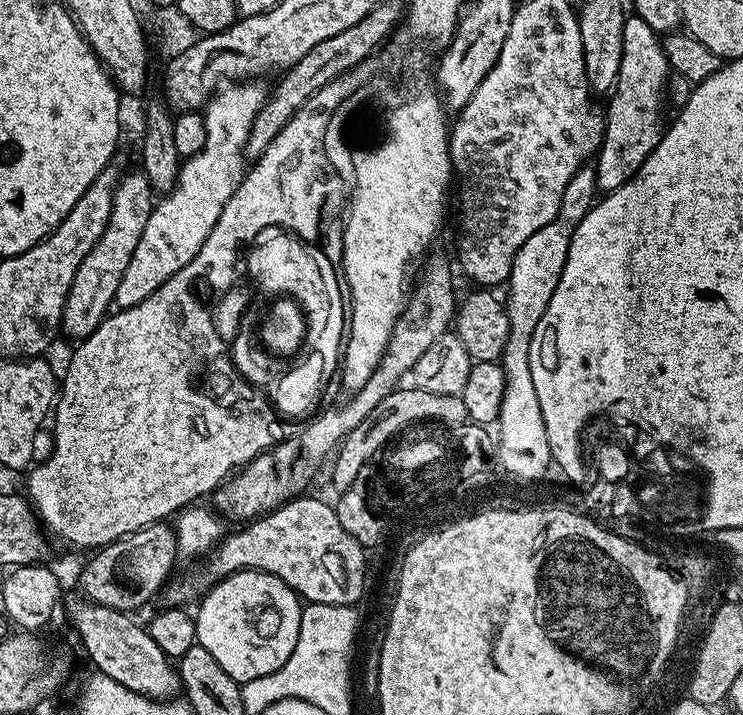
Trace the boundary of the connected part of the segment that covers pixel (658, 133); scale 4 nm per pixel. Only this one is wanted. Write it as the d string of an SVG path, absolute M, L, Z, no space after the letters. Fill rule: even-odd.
M632 14L624 21L622 30L622 66L618 70L616 87L611 93L612 101L608 104L606 111L606 135L600 142L600 147L594 157L594 167L596 170L596 186L601 193L607 194L618 190L646 162L646 158L658 146L658 142L664 137L666 119L664 120L664 87L668 84L670 69L668 58L664 53L664 46L661 37L642 18Z

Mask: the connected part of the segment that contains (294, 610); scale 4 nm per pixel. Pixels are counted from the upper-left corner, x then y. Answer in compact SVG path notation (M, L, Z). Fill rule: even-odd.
M247 568L245 572L235 572L225 580L219 580L204 593L198 607L200 609L194 612L196 643L210 650L210 654L214 654L214 662L218 662L218 666L222 666L222 670L241 685L254 678L274 674L274 670L284 665L288 655L280 652L280 632L295 634L299 630L302 600L290 586L286 586L286 582L282 582L282 578Z

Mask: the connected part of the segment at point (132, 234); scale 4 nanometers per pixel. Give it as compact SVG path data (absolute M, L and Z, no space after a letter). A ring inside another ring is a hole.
M125 171L116 183L110 222L106 222L102 238L94 242L94 250L90 250L90 254L82 258L82 266L78 266L78 274L74 274L74 282L66 298L60 327L63 335L65 337L68 335L72 342L82 341L90 334L94 334L94 330L98 330L98 326L104 321L104 317L109 315L116 298L118 282L122 282L122 274L126 274L126 266L130 266L130 257L142 239L142 230L146 230L146 222L152 213L153 203L154 193L143 171Z

